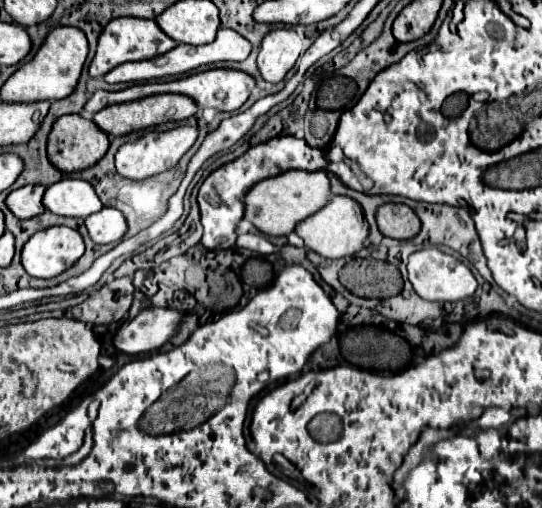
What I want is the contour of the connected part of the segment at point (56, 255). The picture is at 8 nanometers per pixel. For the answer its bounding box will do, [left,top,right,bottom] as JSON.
[22,227,84,279]

